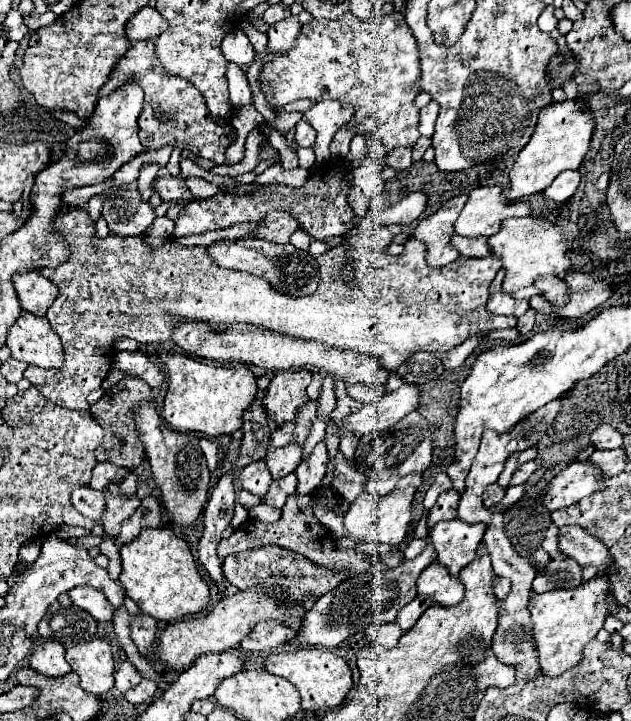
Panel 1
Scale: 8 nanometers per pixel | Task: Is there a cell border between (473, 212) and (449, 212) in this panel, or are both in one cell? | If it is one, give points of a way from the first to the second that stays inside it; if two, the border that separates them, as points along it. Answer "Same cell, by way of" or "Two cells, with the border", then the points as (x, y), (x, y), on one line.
Two cells, with the border (455, 235), (457, 218), (461, 215), (469, 195)

